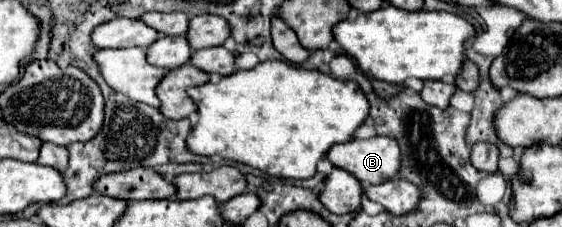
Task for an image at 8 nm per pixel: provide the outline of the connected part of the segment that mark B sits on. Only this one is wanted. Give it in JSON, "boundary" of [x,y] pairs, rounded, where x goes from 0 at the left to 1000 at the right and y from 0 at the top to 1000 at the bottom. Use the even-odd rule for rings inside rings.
{"boundary":[[[662,604],[591,639],[580,692],[594,736],[616,744],[641,806],[683,806],[708,771],[712,656],[698,604]]]}

